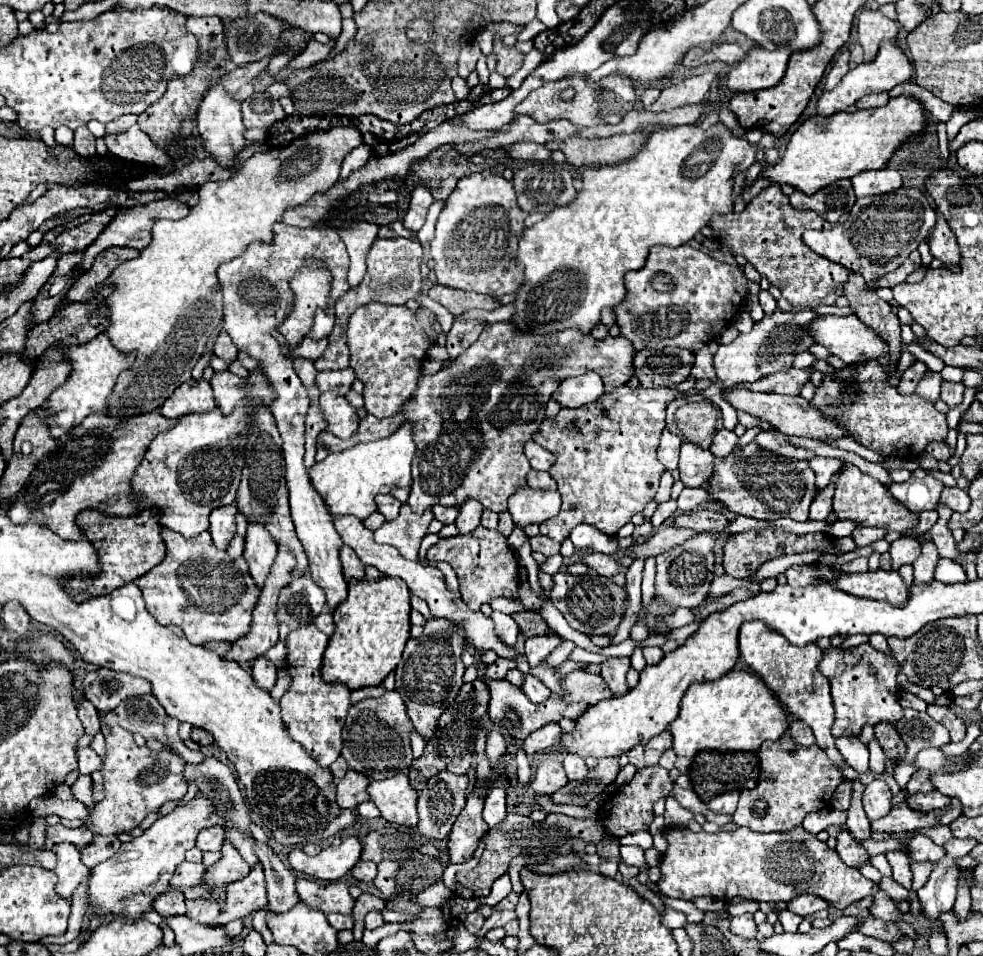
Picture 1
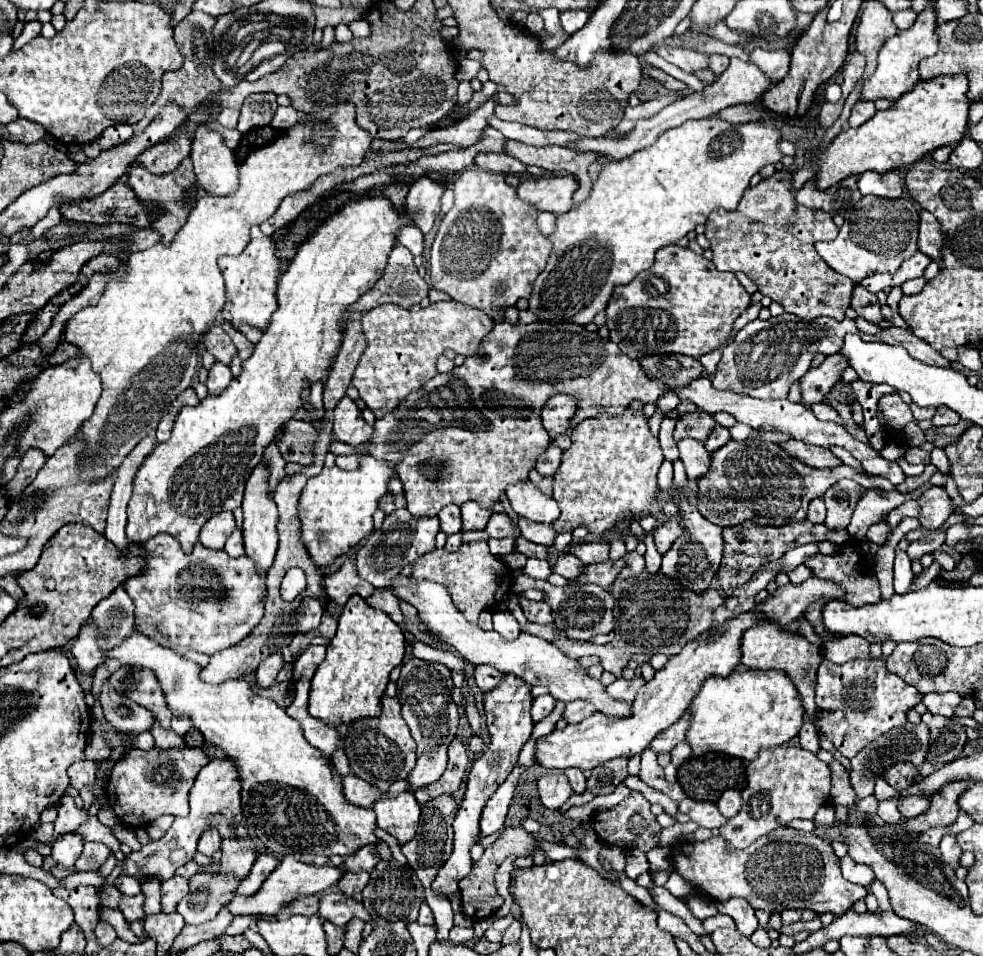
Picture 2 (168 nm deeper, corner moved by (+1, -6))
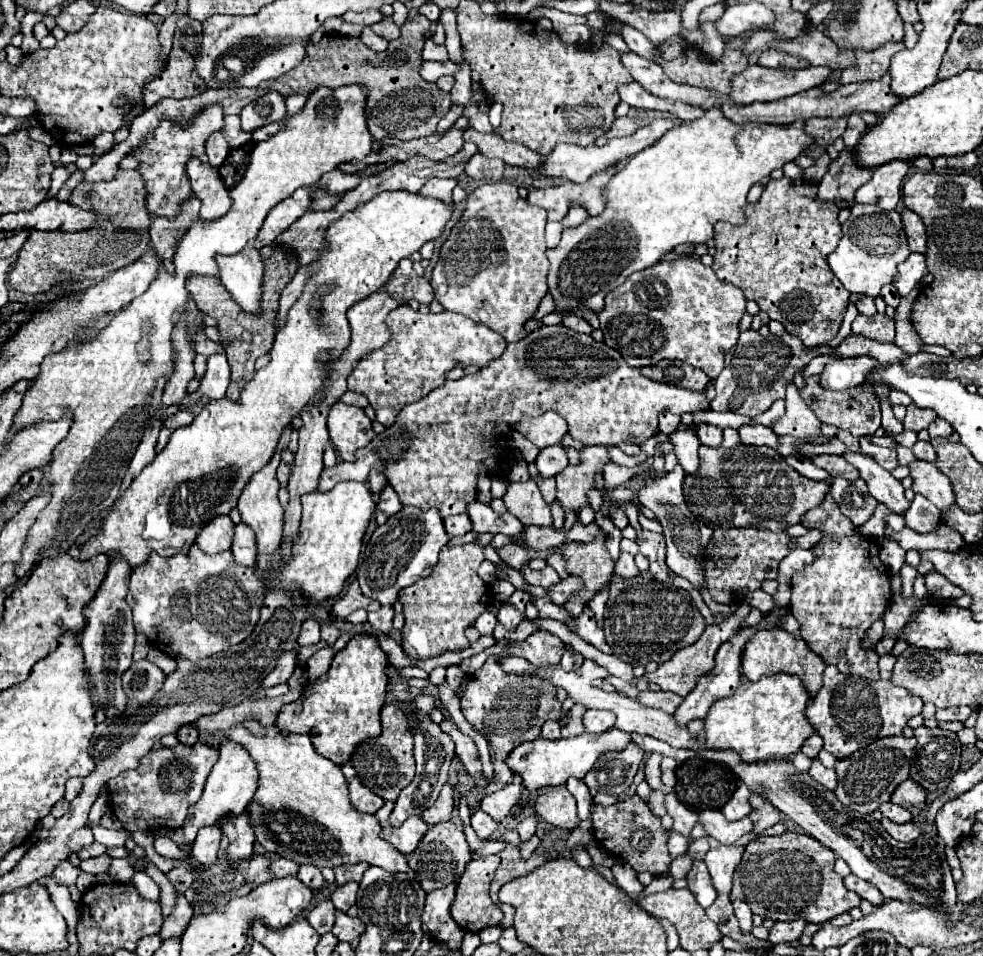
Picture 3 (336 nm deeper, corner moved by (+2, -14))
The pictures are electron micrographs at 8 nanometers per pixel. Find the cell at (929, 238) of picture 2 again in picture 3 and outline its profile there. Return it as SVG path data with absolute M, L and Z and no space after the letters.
M904 210L902 220L904 220L910 250L918 252L918 254L926 254L926 248L928 248L926 246L926 226L924 226L922 218L912 210Z

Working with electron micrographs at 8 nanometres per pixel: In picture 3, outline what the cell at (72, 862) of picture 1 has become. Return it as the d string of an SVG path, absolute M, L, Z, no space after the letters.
M80 828L80 830L76 830L76 832L72 834L72 838L68 838L66 846L68 846L68 852L70 852L70 854L78 854L82 848L92 846L92 842L94 842L92 832L90 832L88 828Z

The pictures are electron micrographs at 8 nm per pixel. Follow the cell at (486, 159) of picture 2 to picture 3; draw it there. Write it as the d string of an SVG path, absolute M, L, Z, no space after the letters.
M476 154L468 160L466 164L466 174L470 178L476 178L476 180L484 180L484 182L498 182L502 180L502 174L504 174L504 162L498 160L498 158L486 158L482 154Z

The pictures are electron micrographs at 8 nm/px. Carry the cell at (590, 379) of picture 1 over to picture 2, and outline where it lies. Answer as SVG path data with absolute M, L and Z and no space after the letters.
M565 394L553 396L545 402L545 406L541 410L541 424L549 432L551 440L557 438L559 434L565 434L569 420L575 414L575 410L577 410L575 400L565 396Z

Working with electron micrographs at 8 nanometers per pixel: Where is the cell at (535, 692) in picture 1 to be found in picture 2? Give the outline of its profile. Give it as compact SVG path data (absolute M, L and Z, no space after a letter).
M545 694L545 696L539 696L535 698L533 702L533 708L531 708L531 716L533 716L533 722L541 722L545 716L549 716L555 708L555 698Z

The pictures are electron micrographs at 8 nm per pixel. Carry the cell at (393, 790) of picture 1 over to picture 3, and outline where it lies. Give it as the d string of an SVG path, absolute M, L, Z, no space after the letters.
M412 816L408 818L402 826L384 826L380 832L380 838L390 842L398 852L402 854L410 854L416 850L420 838L424 836L424 832L428 830L426 822L420 816Z

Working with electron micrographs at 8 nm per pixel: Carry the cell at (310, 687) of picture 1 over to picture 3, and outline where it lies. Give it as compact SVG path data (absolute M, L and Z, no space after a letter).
M320 648L306 664L306 672L308 672L308 680L316 682L322 674L326 674L326 670L330 668L330 662L334 658L334 650L332 648Z

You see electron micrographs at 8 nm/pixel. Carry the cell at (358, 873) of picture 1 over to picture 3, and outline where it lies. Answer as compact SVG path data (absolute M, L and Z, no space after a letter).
M348 882L344 886L338 886L332 894L332 904L342 910L342 912L348 912L348 908L356 902L356 892L358 892L358 884L356 882Z

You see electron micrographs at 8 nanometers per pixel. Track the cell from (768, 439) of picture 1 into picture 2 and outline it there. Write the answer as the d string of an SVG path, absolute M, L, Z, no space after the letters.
M789 440L789 442L781 444L781 448L785 452L789 452L793 458L797 458L803 464L809 464L813 468L835 468L835 466L843 464L837 456L833 456L831 450L821 448L821 446L811 446L811 444L805 444L805 442Z

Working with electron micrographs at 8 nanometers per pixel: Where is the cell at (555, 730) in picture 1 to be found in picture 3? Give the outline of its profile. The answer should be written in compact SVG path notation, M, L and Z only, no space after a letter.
M476 810L474 814L472 814L472 828L474 828L474 832L478 834L478 838L482 838L482 840L488 840L492 834L494 834L494 830L498 828L498 822L492 818L492 816L488 816L486 812L482 812L482 810Z

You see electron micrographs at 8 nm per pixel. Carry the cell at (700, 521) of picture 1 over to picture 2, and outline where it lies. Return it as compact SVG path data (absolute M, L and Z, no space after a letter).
M665 522L665 524L659 524L657 528L655 528L655 532L653 532L653 538L655 538L655 548L657 548L657 552L663 556L669 548L671 548L671 544L675 542L675 538L677 536L681 536L681 526L677 524L677 522Z

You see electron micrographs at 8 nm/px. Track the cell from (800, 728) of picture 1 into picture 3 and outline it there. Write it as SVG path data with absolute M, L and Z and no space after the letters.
M812 734L810 738L806 738L806 742L802 744L800 750L802 750L808 758L816 758L818 752L822 750L822 738L820 738L818 734Z

